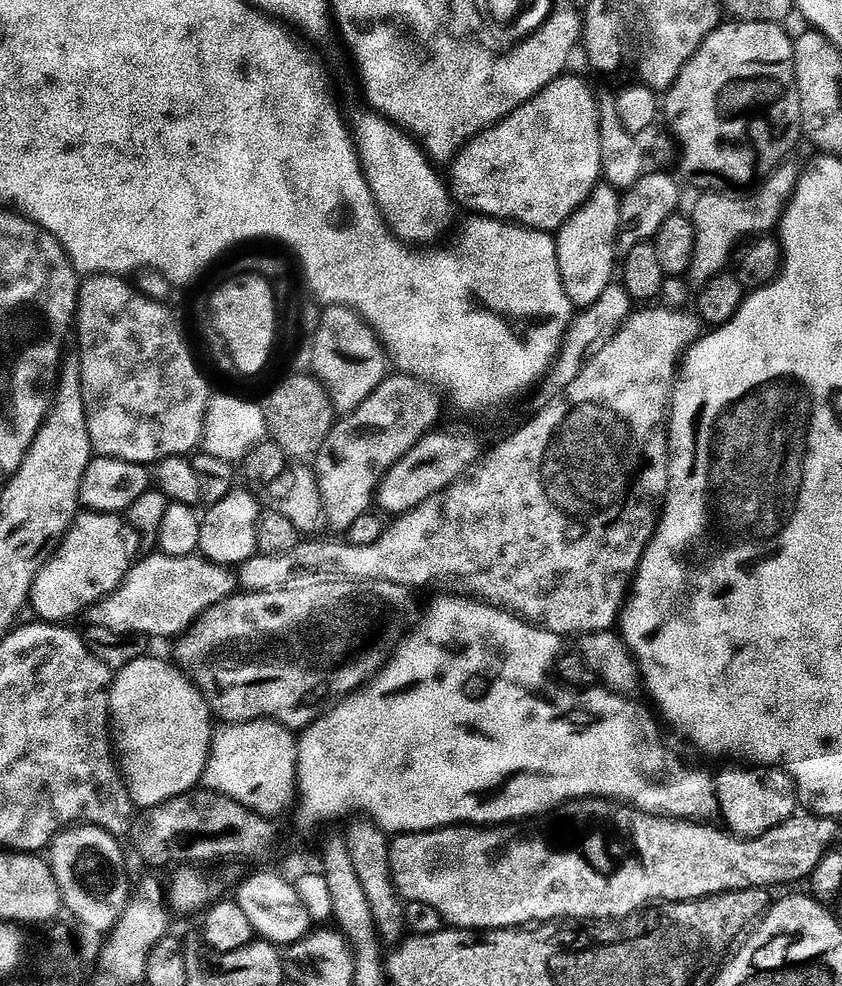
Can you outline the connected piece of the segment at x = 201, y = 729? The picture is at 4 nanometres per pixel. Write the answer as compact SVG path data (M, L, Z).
M149 654L143 660L130 662L115 673L112 691L108 694L110 728L114 733L114 748L118 753L118 767L128 788L128 797L137 809L147 810L166 804L193 791L201 783L208 757L212 751L214 717L204 701L204 695L193 684L191 677L175 663L155 660Z

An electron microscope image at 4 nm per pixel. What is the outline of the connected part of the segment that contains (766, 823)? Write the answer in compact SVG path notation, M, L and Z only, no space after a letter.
M748 766L728 768L717 777L714 787L718 793L718 806L724 810L727 827L741 840L753 840L782 822L797 815L798 785L780 766Z

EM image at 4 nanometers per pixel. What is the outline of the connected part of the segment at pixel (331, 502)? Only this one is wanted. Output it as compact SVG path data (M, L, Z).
M392 374L380 383L378 390L362 402L354 411L341 415L336 425L330 430L322 450L314 458L316 481L322 494L324 516L332 523L332 528L340 534L347 533L358 518L362 518L373 507L376 489L391 468L413 448L423 436L437 427L440 420L440 396L431 383L420 380L417 376Z

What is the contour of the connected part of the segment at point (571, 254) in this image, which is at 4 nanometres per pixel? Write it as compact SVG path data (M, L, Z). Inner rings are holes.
M603 182L597 184L588 201L568 219L568 223L555 237L562 286L577 309L586 309L597 302L606 285L604 275L607 274L608 268L600 260L576 260L576 256L617 255L616 239L620 233L621 199L621 193L617 189Z

